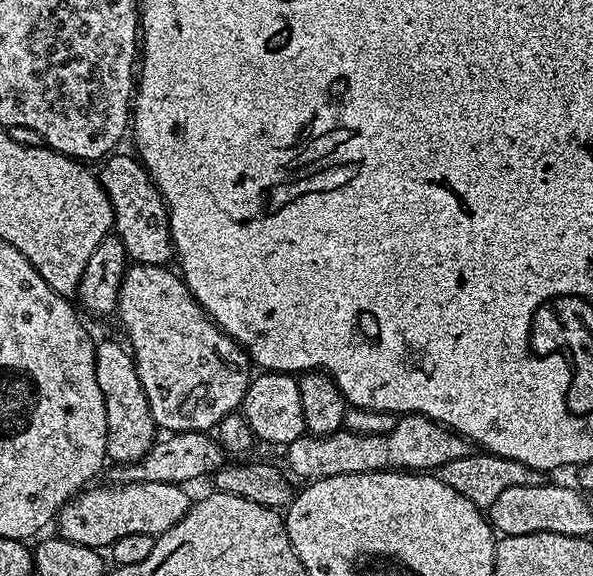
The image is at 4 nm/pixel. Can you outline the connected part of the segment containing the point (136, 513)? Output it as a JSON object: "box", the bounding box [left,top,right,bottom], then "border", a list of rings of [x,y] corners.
{"box":[55,482,191,548],"border":[[[127,482],[112,485],[94,485],[78,493],[77,497],[69,499],[55,519],[56,533],[75,544],[109,548],[115,540],[119,540],[119,536],[131,536],[131,532],[154,536],[165,534],[167,528],[183,520],[191,505],[191,497],[185,491],[188,489],[175,482]]]}

